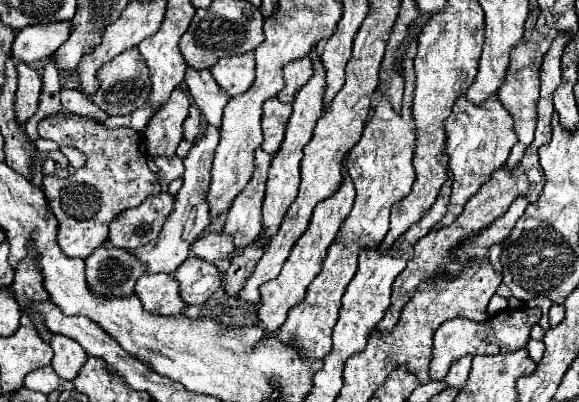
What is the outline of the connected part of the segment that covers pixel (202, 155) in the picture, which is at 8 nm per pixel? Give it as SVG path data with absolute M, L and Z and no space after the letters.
M207 124L205 134L195 140L193 148L189 150L187 158L183 160L183 164L185 164L183 186L181 186L181 190L175 196L173 212L167 216L167 220L165 220L159 236L153 242L149 242L149 244L133 250L133 254L143 264L149 266L149 272L165 272L165 274L175 272L177 266L189 256L189 246L193 244L193 240L211 224L209 208L207 208L207 202L205 202L205 192L209 188L211 162L213 162L213 152L215 152L217 144L219 144L219 130L213 124Z

